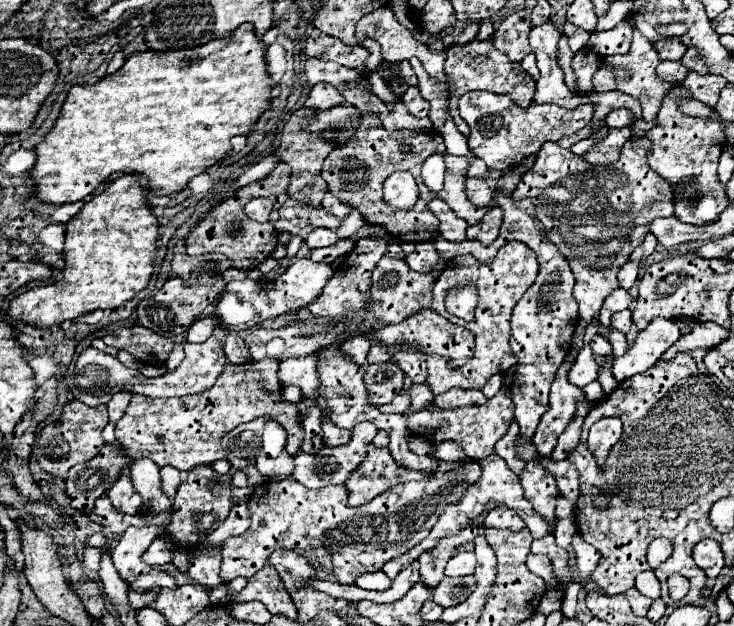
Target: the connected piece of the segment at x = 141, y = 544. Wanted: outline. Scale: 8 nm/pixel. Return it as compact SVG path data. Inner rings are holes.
M130 526L130 528L122 534L118 546L112 550L112 562L114 562L116 570L120 572L120 576L122 576L124 580L130 582L130 586L134 586L134 590L144 592L144 590L156 588L156 586L154 586L154 576L148 574L150 568L154 568L154 566L144 564L144 562L140 560L140 556L142 556L142 554L146 552L146 548L154 542L154 538L158 538L158 536L162 534L162 530L164 530L164 526L144 526L144 528L134 528L134 526Z

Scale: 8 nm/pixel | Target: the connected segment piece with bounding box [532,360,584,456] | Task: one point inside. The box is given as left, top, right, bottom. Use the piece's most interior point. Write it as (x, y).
(564, 396)

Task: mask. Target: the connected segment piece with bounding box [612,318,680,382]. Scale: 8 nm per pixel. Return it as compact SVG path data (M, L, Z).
M654 318L636 338L634 346L622 358L614 360L612 372L620 382L638 372L646 372L664 350L668 350L680 338L680 330L672 320Z

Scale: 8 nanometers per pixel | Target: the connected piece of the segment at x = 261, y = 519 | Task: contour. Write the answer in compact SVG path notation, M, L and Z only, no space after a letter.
M464 462L454 470L434 472L424 480L394 486L380 494L380 498L368 502L368 506L360 508L346 506L348 490L344 486L308 490L292 476L284 480L268 480L254 488L250 496L250 528L222 544L220 576L224 582L238 576L250 578L266 564L268 554L278 548L304 552L324 546L336 556L334 566L338 572L334 574L338 582L354 584L356 576L362 572L380 570L384 562L420 544L430 534L440 514L464 496L468 486L480 478L480 472L480 462Z

